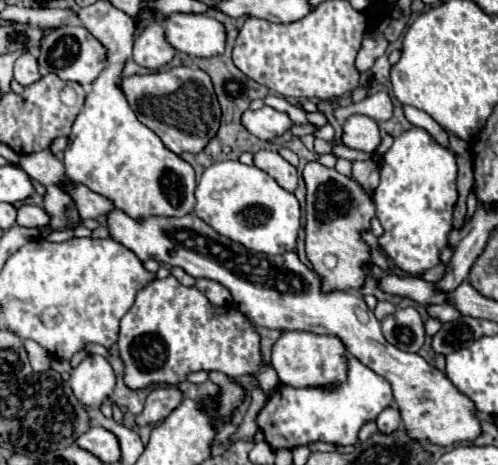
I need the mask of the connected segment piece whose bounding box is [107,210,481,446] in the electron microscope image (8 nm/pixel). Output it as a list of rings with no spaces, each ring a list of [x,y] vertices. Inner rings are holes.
[[[111,210],[107,214],[107,230],[113,240],[127,246],[141,260],[153,258],[161,264],[181,266],[193,278],[209,278],[223,284],[233,294],[237,310],[255,326],[329,334],[343,340],[351,356],[381,374],[391,384],[395,404],[401,410],[403,426],[409,430],[411,438],[429,440],[437,446],[449,446],[453,442],[467,442],[479,436],[481,426],[473,402],[469,402],[469,398],[465,398],[443,372],[427,364],[419,354],[407,354],[395,346],[389,346],[381,334],[381,324],[367,308],[363,294],[323,294],[319,290],[319,278],[297,258],[295,252],[277,256],[249,252],[241,244],[217,234],[193,214],[187,214],[185,218],[163,218],[161,228],[163,232],[159,232],[159,218],[135,222],[121,210]],[[355,308],[369,314],[369,324],[361,324],[357,320]]]

